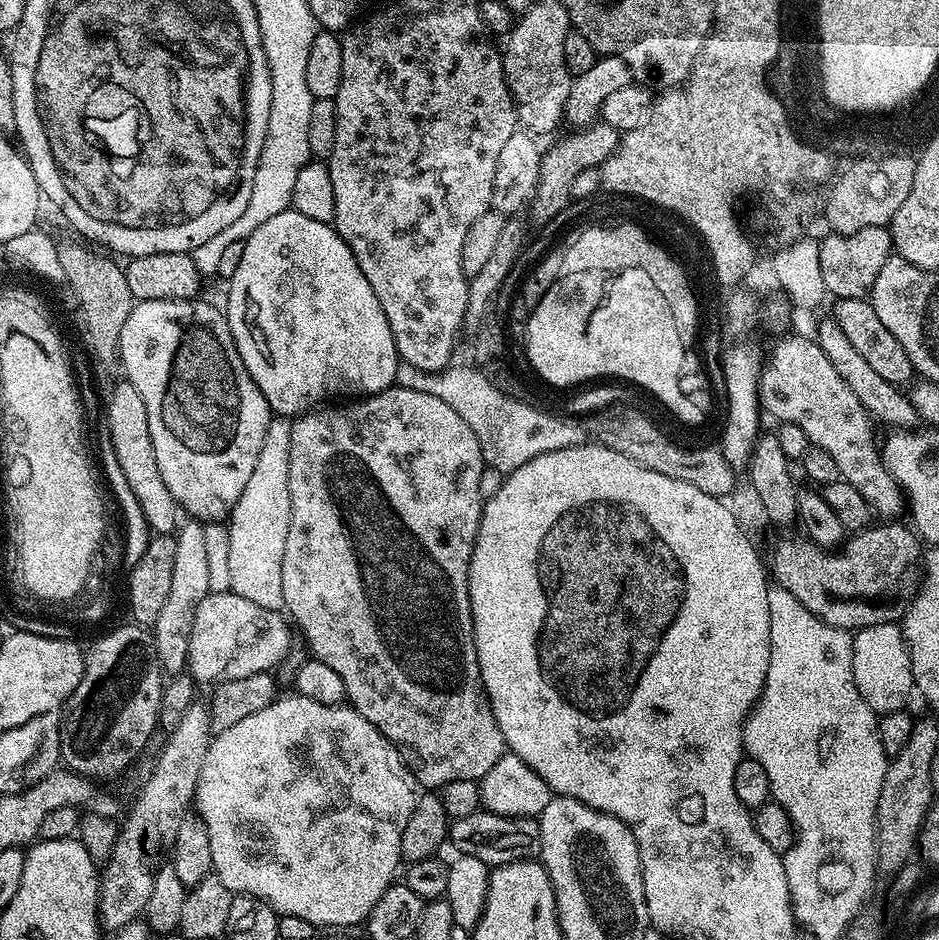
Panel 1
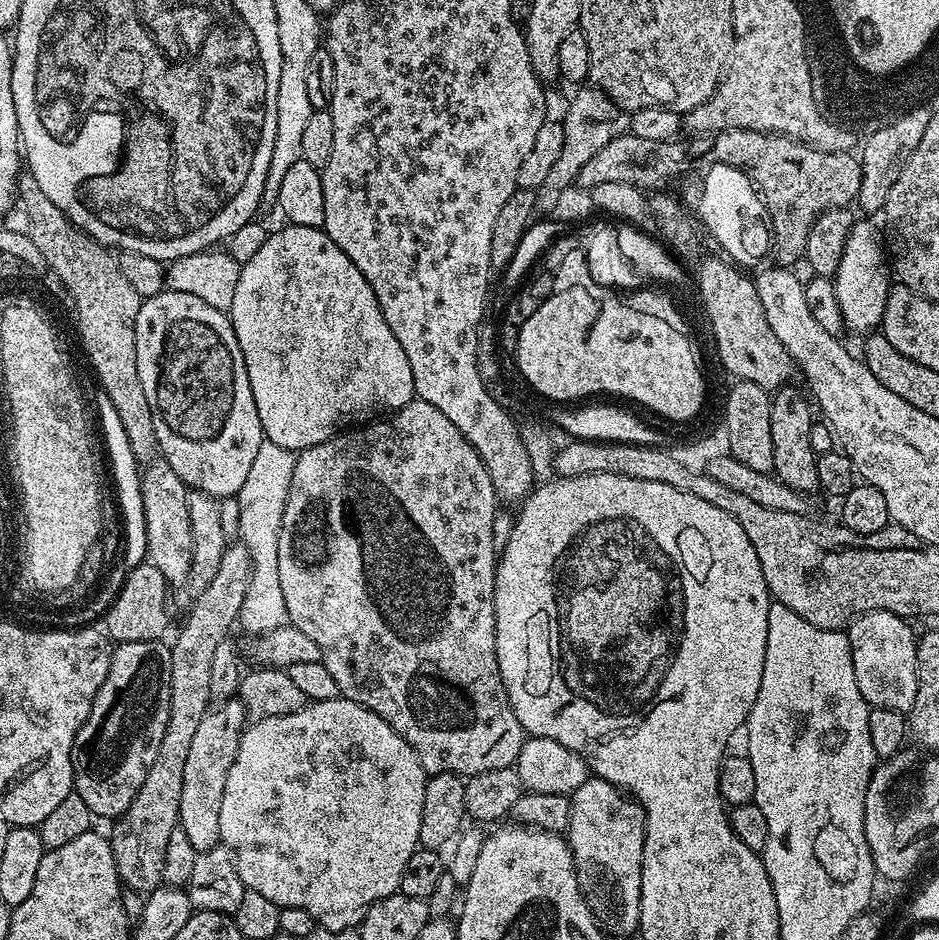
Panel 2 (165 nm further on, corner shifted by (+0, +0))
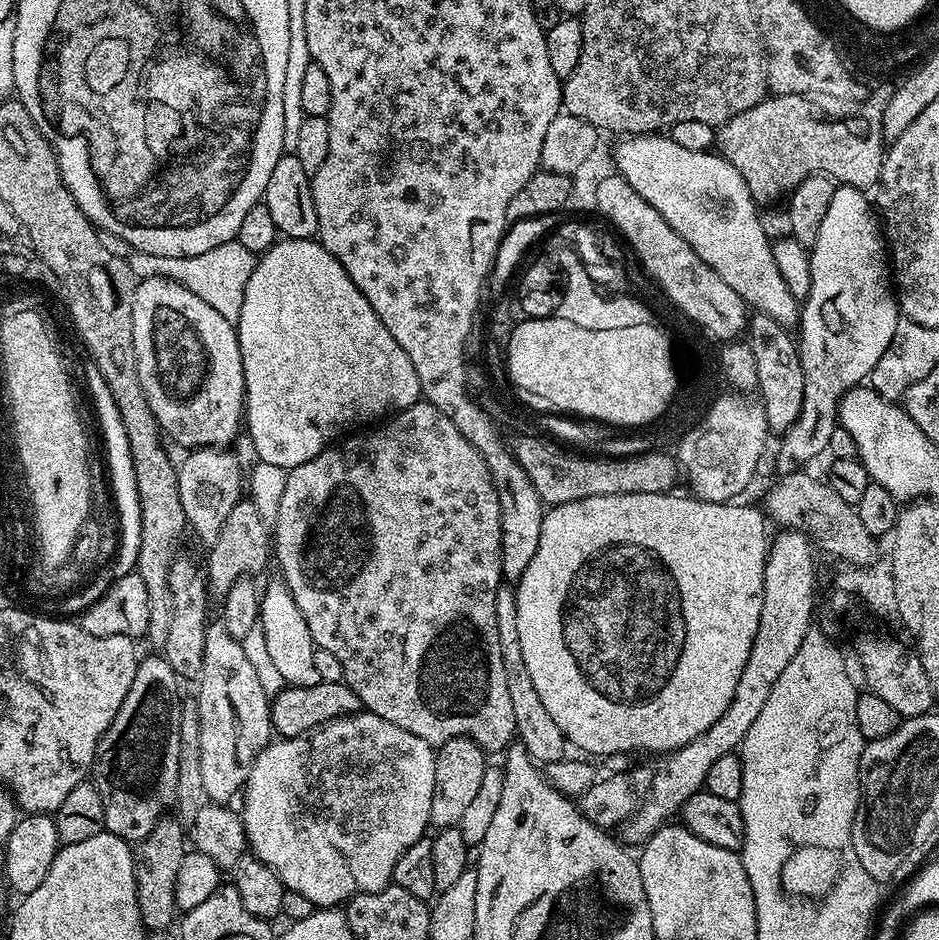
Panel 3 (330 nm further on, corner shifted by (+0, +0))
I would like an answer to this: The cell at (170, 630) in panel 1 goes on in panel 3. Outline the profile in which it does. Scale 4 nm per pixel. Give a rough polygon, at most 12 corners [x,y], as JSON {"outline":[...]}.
{"outline":[[197,448],[176,469],[184,519],[218,542],[242,498],[232,450]]}

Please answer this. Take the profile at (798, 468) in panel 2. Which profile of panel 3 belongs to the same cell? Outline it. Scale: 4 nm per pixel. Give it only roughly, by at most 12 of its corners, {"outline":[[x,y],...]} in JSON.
{"outline":[[756,314],[746,341],[772,434],[802,410],[800,350],[785,325]]}

